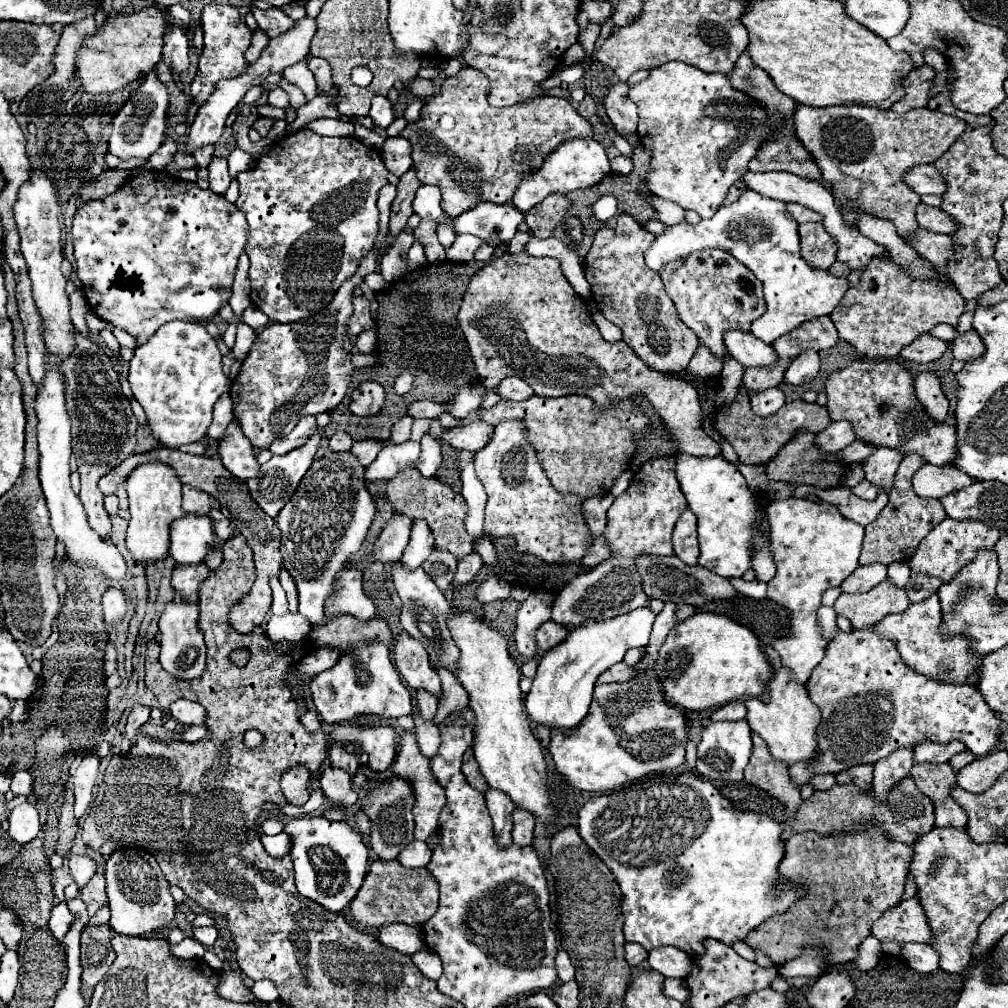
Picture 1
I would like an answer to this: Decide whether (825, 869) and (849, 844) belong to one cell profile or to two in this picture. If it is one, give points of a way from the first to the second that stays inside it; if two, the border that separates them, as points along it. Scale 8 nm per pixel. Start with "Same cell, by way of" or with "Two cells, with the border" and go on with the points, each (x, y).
Same cell, by way of (834, 854)

